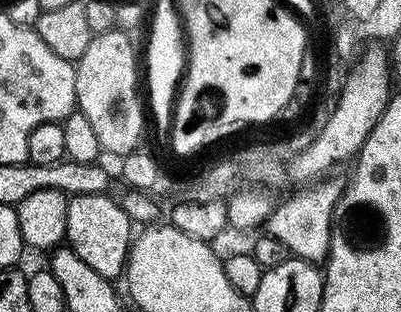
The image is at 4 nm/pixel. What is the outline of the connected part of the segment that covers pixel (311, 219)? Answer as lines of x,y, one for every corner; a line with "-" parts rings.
320,181
315,185
305,186
297,195
292,195
288,200
277,202
276,208
273,209
272,215
266,224
267,234
273,235
282,245
286,245
289,256
304,259
308,263
319,264
328,258
328,246
332,236
332,211
336,207
336,202
341,197
341,184
328,183
329,181

